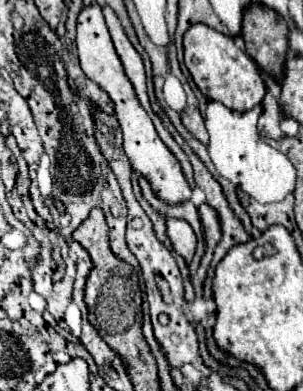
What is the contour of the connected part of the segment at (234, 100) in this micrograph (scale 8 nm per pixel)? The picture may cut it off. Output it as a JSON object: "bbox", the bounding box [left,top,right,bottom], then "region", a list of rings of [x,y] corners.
{"bbox":[184,26,266,112],"region":[[[192,26],[184,38],[184,64],[190,70],[196,86],[208,100],[222,102],[230,110],[246,112],[264,100],[266,84],[254,60],[240,50],[226,34],[210,30],[210,26]]]}

